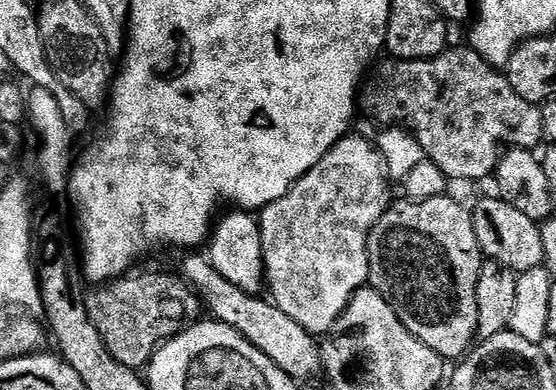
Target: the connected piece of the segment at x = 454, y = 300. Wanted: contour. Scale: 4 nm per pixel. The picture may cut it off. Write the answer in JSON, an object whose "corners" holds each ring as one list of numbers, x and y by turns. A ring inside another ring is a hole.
{"corners":[[443,196,434,199,426,199,421,202,403,200,404,202,393,201,388,207,388,211,378,220,378,224,374,224,374,228,368,234,368,286,377,290,382,296,382,300,386,300,386,304,390,304,390,308,394,308,394,312,398,316,398,320,402,320,402,324,408,331,418,340,422,340,422,344,426,344,426,348,434,348,434,352,438,352,440,357,445,360,460,360,465,357,473,349,474,343,477,341,478,328,478,280,479,272,484,267,485,257,480,253,480,245,478,244,478,236,474,236,474,224,469,207,466,205,459,206,451,196]]}

